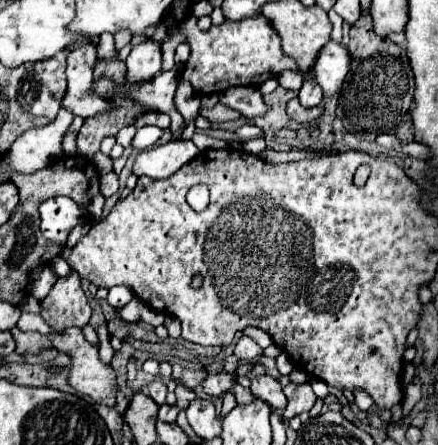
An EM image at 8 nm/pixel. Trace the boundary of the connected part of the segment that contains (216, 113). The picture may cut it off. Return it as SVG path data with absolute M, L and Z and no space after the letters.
M215 104L215 108L201 108L199 114L213 124L221 124L221 122L227 122L227 120L237 120L241 116L237 110L225 108L221 104Z

